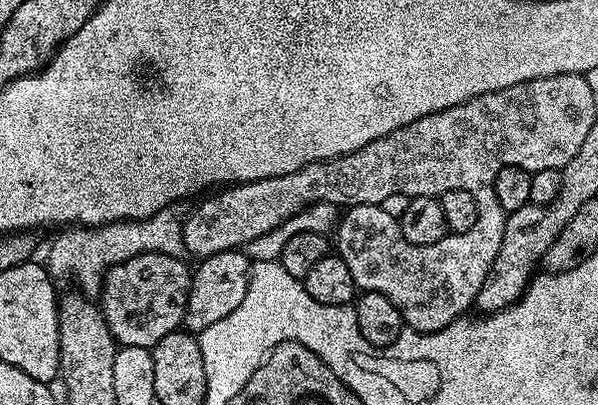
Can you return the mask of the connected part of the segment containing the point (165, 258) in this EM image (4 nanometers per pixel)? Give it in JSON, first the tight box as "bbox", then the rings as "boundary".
{"bbox":[100,251,190,349],"boundary":[[[144,251],[128,259],[127,262],[112,267],[104,276],[101,284],[100,308],[107,327],[119,346],[151,349],[162,337],[177,330],[183,324],[190,269],[181,261],[182,259],[177,256],[158,251]]]}

